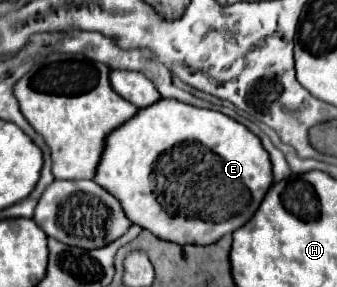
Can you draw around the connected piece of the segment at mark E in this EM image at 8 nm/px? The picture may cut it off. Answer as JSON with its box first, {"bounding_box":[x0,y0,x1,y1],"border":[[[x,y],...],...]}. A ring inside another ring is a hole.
{"bounding_box":[93,98,273,244],"border":[[[161,98],[161,100],[157,100],[155,104],[151,104],[143,110],[139,108],[139,112],[131,120],[127,120],[127,124],[121,124],[119,128],[115,128],[115,132],[111,132],[111,136],[107,136],[107,144],[103,148],[103,158],[99,162],[99,168],[97,168],[97,174],[95,174],[93,180],[101,188],[107,188],[119,200],[119,204],[123,204],[123,212],[127,212],[127,218],[133,224],[153,232],[157,238],[167,240],[167,242],[175,242],[175,244],[213,244],[223,234],[231,234],[237,228],[241,228],[253,216],[253,212],[259,208],[267,188],[273,184],[273,174],[271,174],[269,156],[263,150],[259,138],[253,132],[249,132],[243,124],[239,124],[233,118],[229,118],[221,112],[215,112],[215,110],[195,108],[195,106],[189,106],[189,104],[179,102],[179,100]]]}

